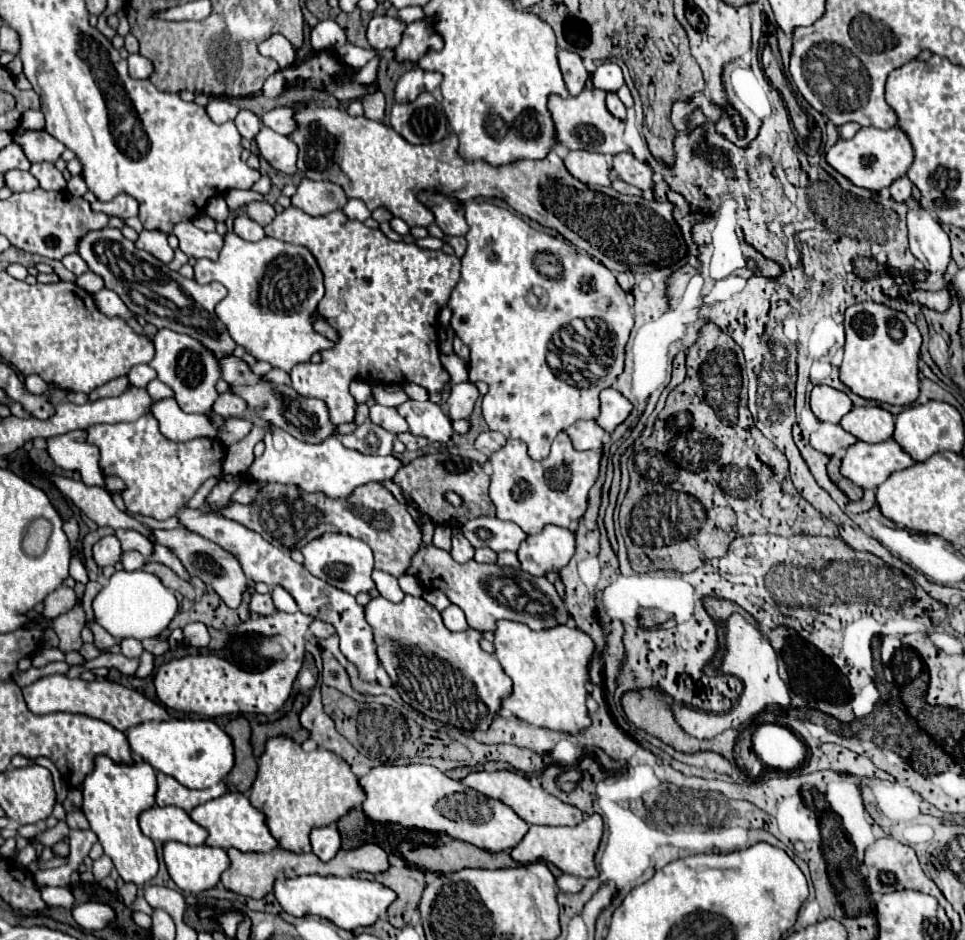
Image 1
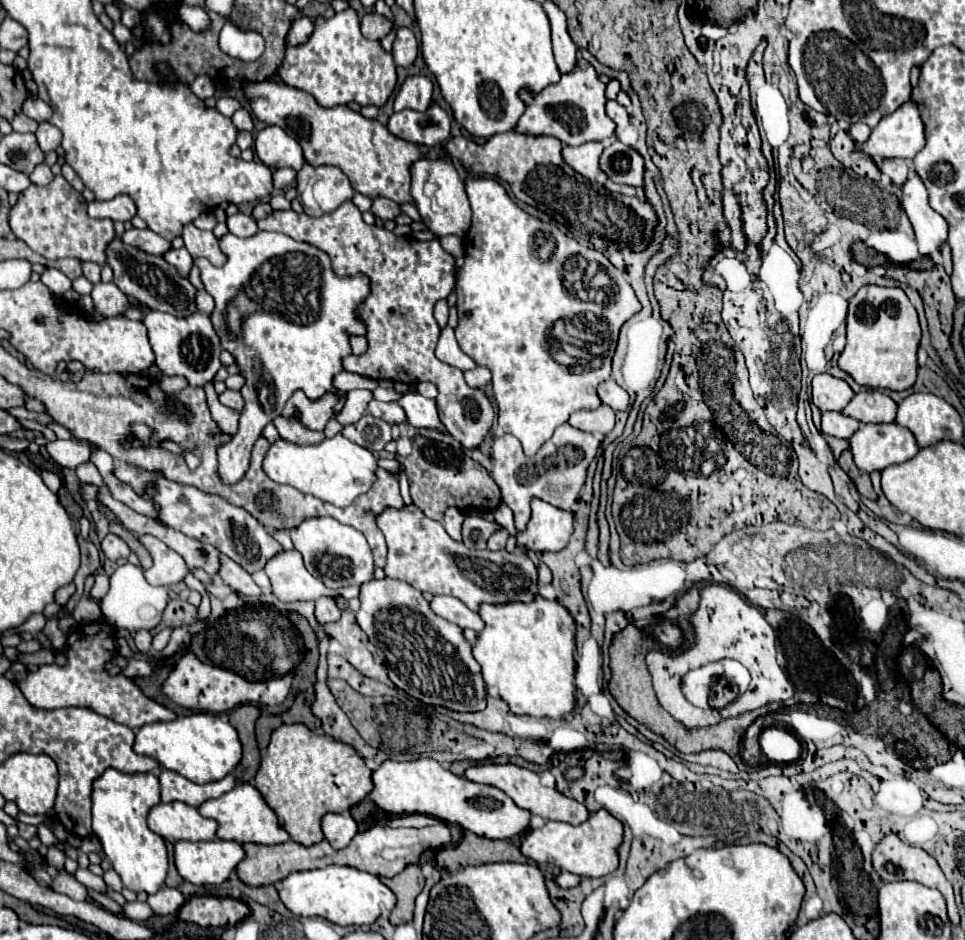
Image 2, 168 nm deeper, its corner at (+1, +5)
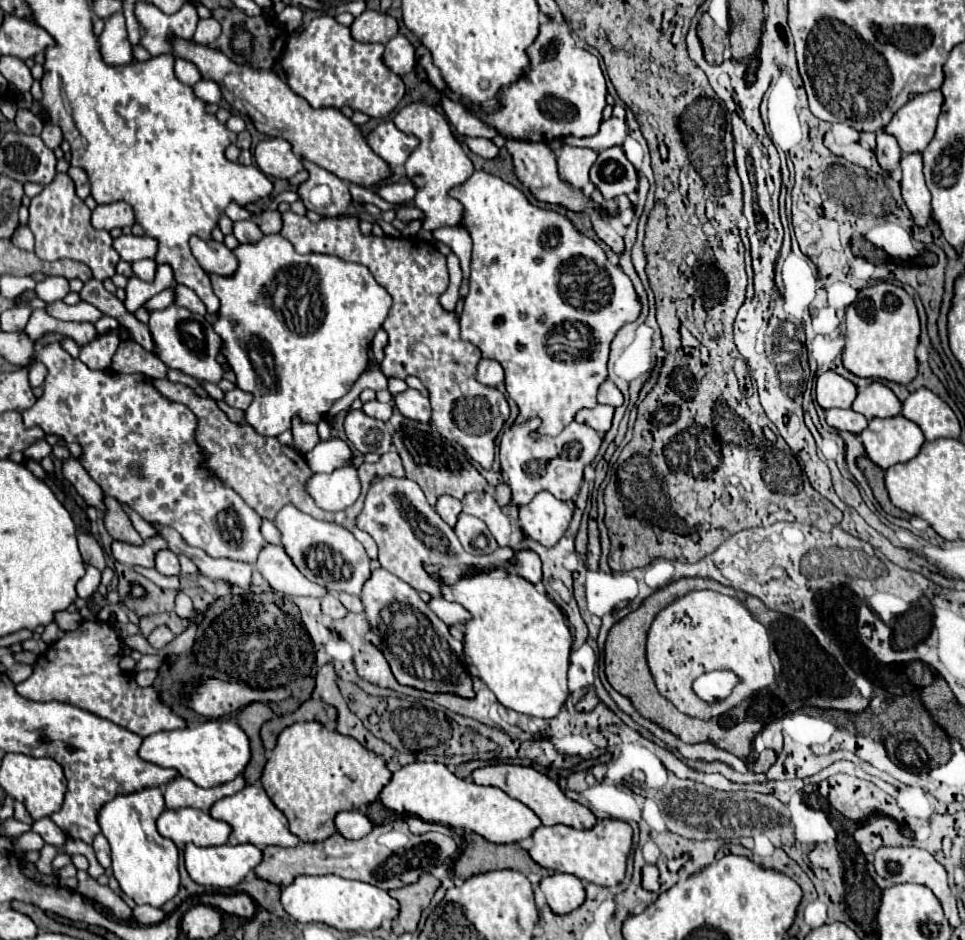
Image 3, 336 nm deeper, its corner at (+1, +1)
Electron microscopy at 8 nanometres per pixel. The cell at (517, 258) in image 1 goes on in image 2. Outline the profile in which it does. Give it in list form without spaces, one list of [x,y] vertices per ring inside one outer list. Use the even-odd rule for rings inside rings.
[[[484,176],[468,178],[468,180],[466,180],[466,194],[468,194],[468,200],[470,200],[470,206],[472,206],[472,226],[470,226],[470,230],[468,230],[468,234],[466,234],[466,262],[464,262],[464,266],[460,268],[458,282],[456,282],[456,296],[458,296],[458,300],[456,300],[458,326],[456,326],[456,330],[454,330],[454,332],[456,332],[456,340],[458,340],[460,348],[462,348],[478,366],[486,366],[486,368],[492,372],[492,392],[494,392],[494,400],[496,400],[496,404],[498,404],[498,426],[500,426],[504,432],[514,434],[514,436],[522,442],[522,450],[524,450],[526,456],[534,456],[534,454],[542,448],[542,444],[552,438],[556,426],[568,422],[568,416],[570,416],[572,412],[582,410],[582,408],[586,408],[586,410],[596,410],[596,408],[600,406],[600,398],[598,398],[598,394],[596,394],[596,386],[598,386],[602,380],[608,380],[608,378],[612,376],[612,356],[614,356],[614,350],[616,350],[616,344],[618,344],[618,332],[620,332],[620,328],[622,328],[622,324],[624,324],[626,320],[630,320],[634,314],[640,312],[640,302],[638,302],[636,294],[632,292],[632,286],[626,282],[624,274],[618,272],[618,270],[608,262],[608,258],[604,258],[604,256],[602,256],[600,252],[596,252],[596,250],[590,250],[590,248],[586,248],[586,246],[580,246],[576,240],[564,236],[558,228],[554,228],[554,226],[550,226],[550,224],[546,224],[546,222],[540,222],[538,218],[526,214],[520,206],[514,204],[514,200],[506,194],[504,186],[498,184],[494,178],[484,178]],[[570,258],[572,258],[572,294],[566,290],[564,278],[562,278],[562,268],[564,268],[564,264],[566,264]],[[578,260],[584,260],[584,264],[598,262],[600,270],[604,270],[606,276],[610,278],[610,288],[602,288],[602,290],[608,290],[608,292],[602,294],[602,300],[594,300],[594,298],[592,298],[592,294],[590,294],[590,286],[592,286],[592,284],[584,282],[584,272],[586,272],[586,270],[584,270],[584,264],[578,262]],[[584,312],[592,312],[592,314],[596,314],[596,316],[600,318],[600,330],[594,330],[594,332],[592,332],[594,336],[590,336],[590,342],[588,342],[588,344],[584,344],[584,346],[572,344],[572,366],[562,366],[560,362],[556,362],[556,360],[552,358],[552,354],[550,354],[550,350],[548,350],[548,344],[546,344],[548,330],[552,328],[552,324],[554,324],[556,320],[560,320],[560,318],[564,318],[564,316],[572,316],[572,318],[574,318],[574,316],[584,314]]]

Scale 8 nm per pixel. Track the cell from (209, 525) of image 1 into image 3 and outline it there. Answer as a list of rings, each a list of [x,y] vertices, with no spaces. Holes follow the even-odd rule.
[[[46,332],[44,336],[40,336],[36,342],[34,342],[34,354],[36,354],[36,362],[42,362],[46,368],[48,368],[48,374],[46,374],[46,380],[44,380],[44,394],[36,400],[36,404],[28,410],[22,412],[22,418],[24,418],[24,424],[28,428],[32,426],[40,426],[46,434],[56,434],[60,436],[64,442],[78,442],[82,446],[82,454],[80,454],[80,464],[86,468],[86,472],[92,476],[92,480],[102,488],[104,496],[112,496],[116,498],[118,502],[126,504],[128,508],[132,508],[134,512],[138,512],[146,522],[150,524],[160,524],[160,526],[170,526],[174,528],[186,544],[190,546],[196,546],[200,550],[204,550],[208,556],[212,558],[230,558],[230,560],[240,560],[240,562],[248,562],[248,564],[254,564],[256,558],[258,558],[258,552],[266,546],[266,540],[262,538],[260,534],[260,516],[228,486],[222,484],[222,480],[218,476],[214,476],[208,468],[202,468],[204,464],[204,448],[196,444],[196,438],[194,438],[194,432],[196,432],[196,424],[198,424],[198,418],[194,416],[194,412],[186,406],[186,404],[180,404],[180,402],[170,402],[168,398],[164,398],[158,388],[150,382],[148,376],[126,376],[126,374],[120,374],[120,372],[112,372],[110,368],[108,370],[90,370],[82,360],[78,358],[72,358],[64,348],[62,348],[62,342],[64,336],[58,334],[58,332]]]

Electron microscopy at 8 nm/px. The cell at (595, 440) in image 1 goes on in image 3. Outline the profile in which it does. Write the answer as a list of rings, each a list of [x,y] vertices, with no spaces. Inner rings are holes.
[[[598,404],[594,408],[582,408],[582,410],[578,410],[574,420],[592,426],[600,434],[606,434],[610,430],[610,424],[612,424],[612,414],[614,414],[614,408],[612,406]]]

